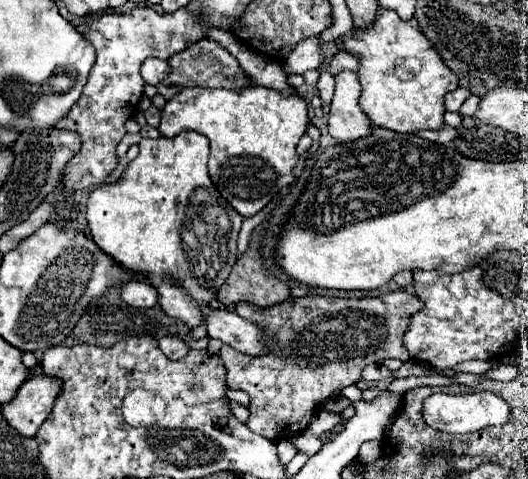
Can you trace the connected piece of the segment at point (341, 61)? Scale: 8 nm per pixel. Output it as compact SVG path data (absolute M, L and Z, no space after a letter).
M338 53L338 55L334 55L332 57L332 61L330 61L330 65L326 67L326 71L328 73L332 73L332 75L338 75L340 71L344 71L344 69L350 69L350 71L356 71L358 69L358 59L350 59L348 57L348 53Z

